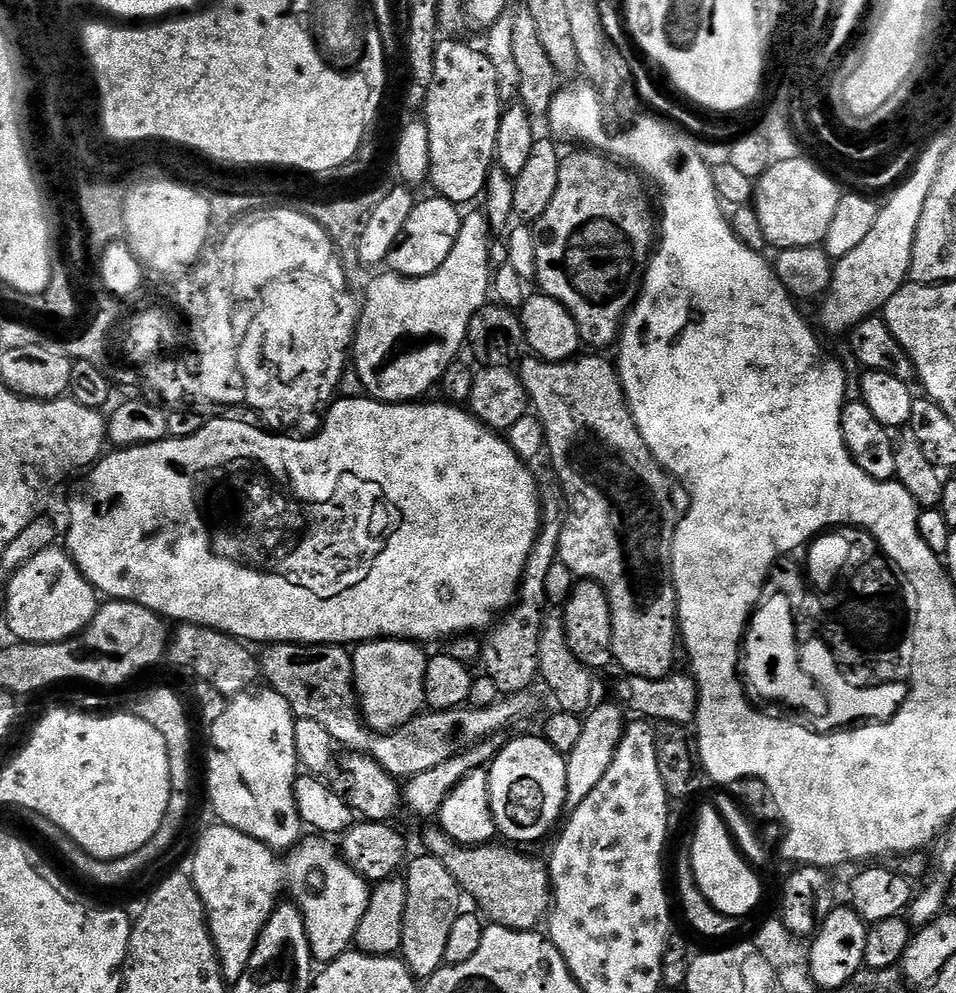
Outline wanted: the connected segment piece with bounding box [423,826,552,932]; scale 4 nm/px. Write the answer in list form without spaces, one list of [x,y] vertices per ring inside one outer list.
[[[438,826],[425,830],[423,851],[444,863],[446,870],[454,874],[461,893],[468,895],[469,892],[477,904],[475,907],[491,923],[501,924],[515,932],[530,932],[545,923],[552,907],[552,875],[543,859],[523,856],[520,853],[523,851],[500,842],[479,846],[455,844]]]

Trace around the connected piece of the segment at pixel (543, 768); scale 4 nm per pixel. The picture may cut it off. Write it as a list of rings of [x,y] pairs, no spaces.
[[[540,734],[520,736],[517,740],[509,739],[500,749],[488,768],[488,777],[490,806],[496,819],[496,831],[501,837],[505,836],[505,841],[516,846],[532,844],[561,823],[568,802],[567,765],[567,759]]]

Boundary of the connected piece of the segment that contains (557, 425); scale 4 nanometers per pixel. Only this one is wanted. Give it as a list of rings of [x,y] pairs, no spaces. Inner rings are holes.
[[[528,354],[519,361],[518,371],[520,381],[526,390],[534,415],[540,420],[545,434],[546,456],[552,459],[552,468],[556,476],[561,480],[562,496],[568,499],[568,516],[562,520],[562,534],[560,535],[559,563],[563,564],[573,577],[582,580],[593,580],[606,590],[610,598],[610,614],[612,615],[612,629],[614,630],[614,650],[612,659],[620,664],[621,673],[628,676],[641,676],[647,680],[661,680],[673,675],[672,663],[676,660],[676,644],[678,648],[678,605],[676,602],[676,583],[672,580],[672,539],[676,533],[678,523],[678,511],[672,501],[673,481],[670,479],[664,467],[654,458],[652,451],[646,446],[638,426],[634,422],[632,412],[628,409],[628,400],[624,397],[624,387],[620,381],[620,374],[616,371],[615,363],[608,360],[604,354],[577,354],[570,360],[542,360],[535,354]]]

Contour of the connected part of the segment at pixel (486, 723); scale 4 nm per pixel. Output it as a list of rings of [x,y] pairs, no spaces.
[[[274,644],[265,652],[268,653],[264,660],[262,656],[263,679],[267,687],[290,702],[292,713],[297,718],[319,722],[341,749],[372,756],[397,778],[422,774],[422,770],[439,766],[441,762],[446,762],[446,758],[454,758],[480,741],[503,733],[503,728],[530,715],[536,704],[532,694],[517,692],[515,696],[504,696],[485,708],[465,706],[445,712],[425,710],[406,726],[377,734],[368,727],[361,713],[356,686],[352,682],[352,653],[347,647],[338,644]]]

